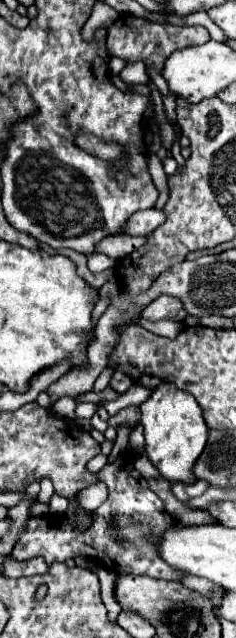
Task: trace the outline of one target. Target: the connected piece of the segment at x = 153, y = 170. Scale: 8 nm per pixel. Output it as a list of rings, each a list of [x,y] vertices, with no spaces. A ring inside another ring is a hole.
[[[150,153],[148,155],[148,168],[150,175],[152,176],[152,180],[156,187],[158,187],[159,191],[158,202],[156,202],[156,206],[154,206],[154,208],[158,208],[158,210],[160,210],[160,208],[164,206],[164,202],[166,202],[166,196],[169,196],[167,175],[164,171],[161,160],[154,153]]]

